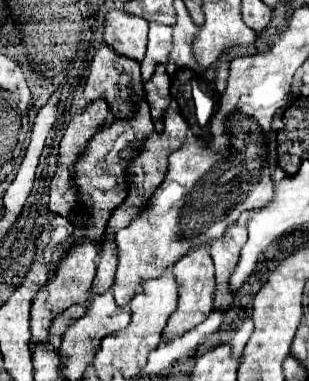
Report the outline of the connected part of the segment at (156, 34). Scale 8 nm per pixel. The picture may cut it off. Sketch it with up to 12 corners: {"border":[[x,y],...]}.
{"border":[[152,22],[148,52],[140,62],[144,82],[168,64],[172,28]]}

